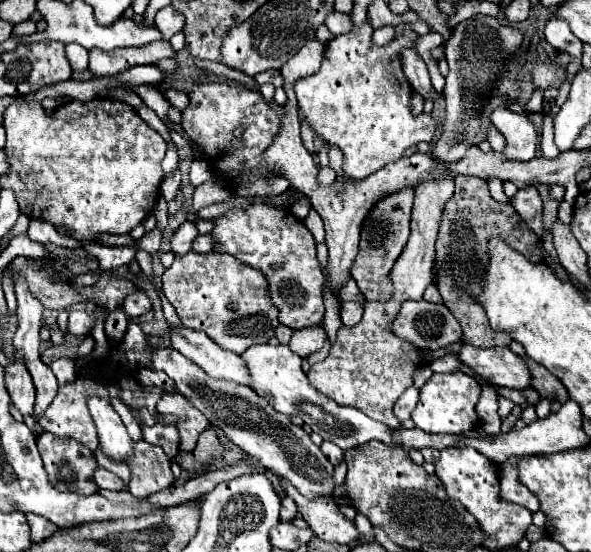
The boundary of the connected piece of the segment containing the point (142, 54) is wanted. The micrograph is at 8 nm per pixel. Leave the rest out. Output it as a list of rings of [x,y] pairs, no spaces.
[[[156,41],[142,47],[122,47],[113,51],[94,48],[89,51],[88,69],[96,77],[108,77],[136,65],[156,63],[166,57],[174,57],[174,51],[170,49],[168,41]]]

